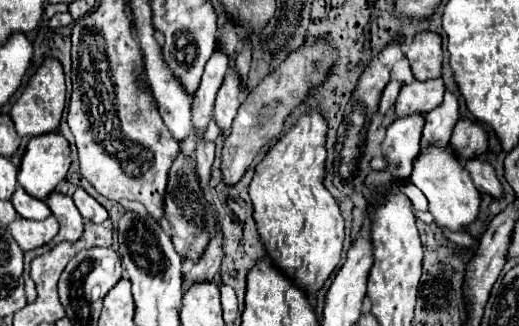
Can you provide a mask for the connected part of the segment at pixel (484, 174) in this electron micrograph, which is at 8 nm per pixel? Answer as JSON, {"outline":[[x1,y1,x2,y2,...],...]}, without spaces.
{"outline":[[474,158,474,160,466,160,464,168,470,172,474,186,480,188,482,194,492,196,494,200,502,196,502,184,496,178,496,172,494,172,494,168,488,162]]}

